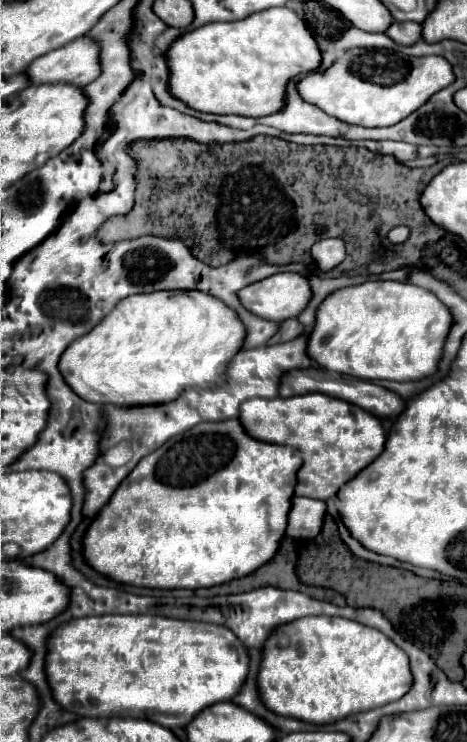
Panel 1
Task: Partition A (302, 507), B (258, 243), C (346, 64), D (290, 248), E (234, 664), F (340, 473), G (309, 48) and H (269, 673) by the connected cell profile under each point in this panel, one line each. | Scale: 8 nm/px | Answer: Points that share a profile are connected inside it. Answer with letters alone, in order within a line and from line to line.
A
B D
C
E
F
G
H

